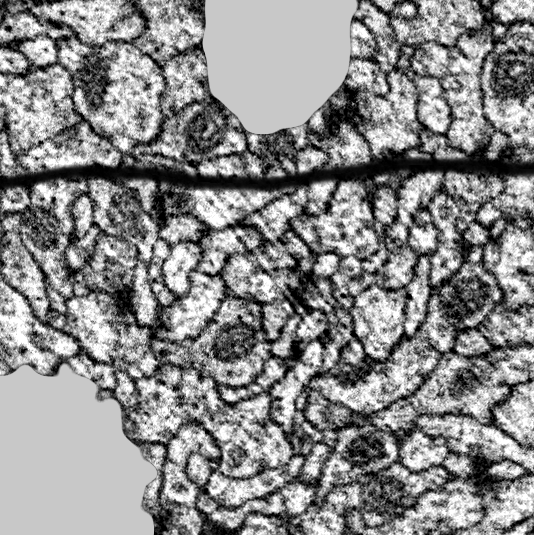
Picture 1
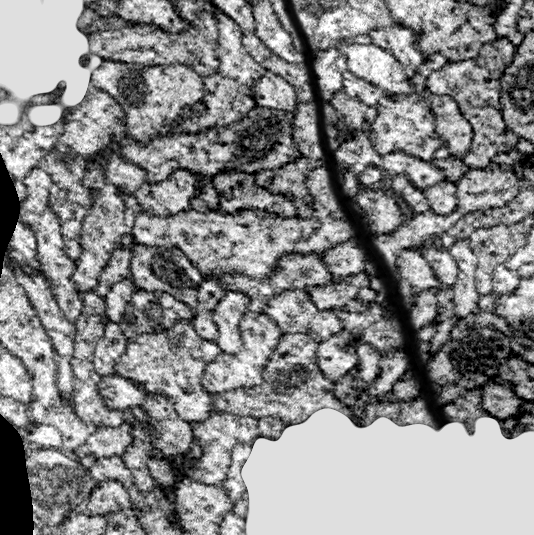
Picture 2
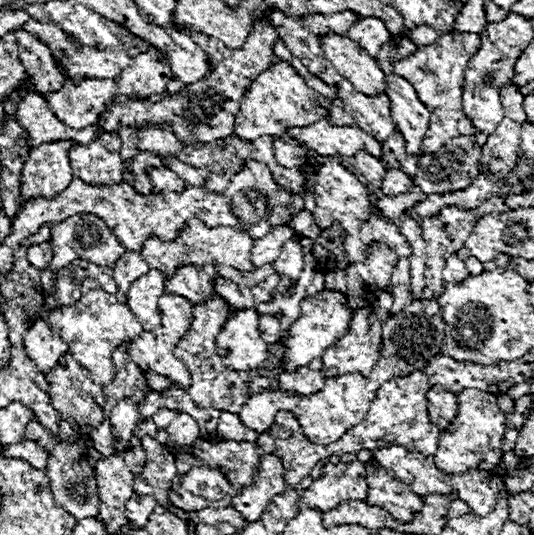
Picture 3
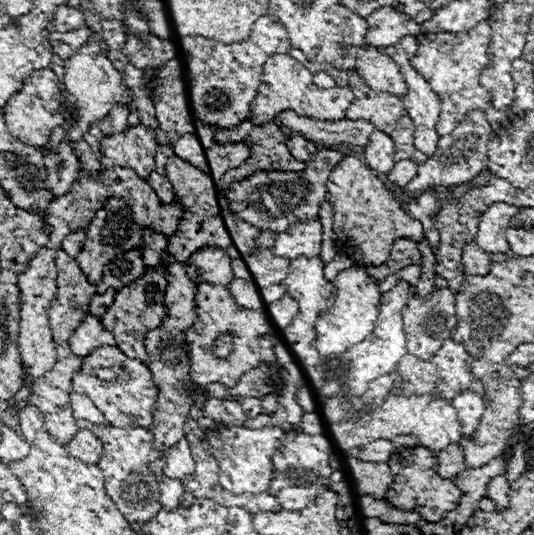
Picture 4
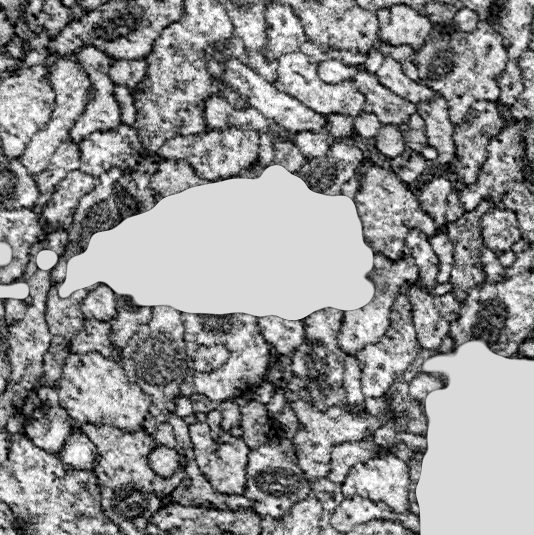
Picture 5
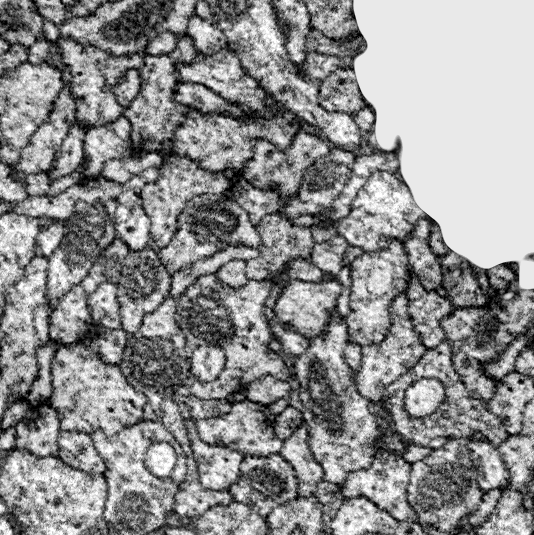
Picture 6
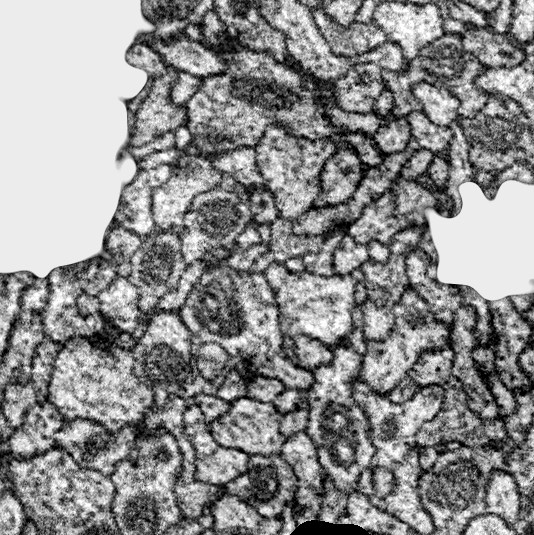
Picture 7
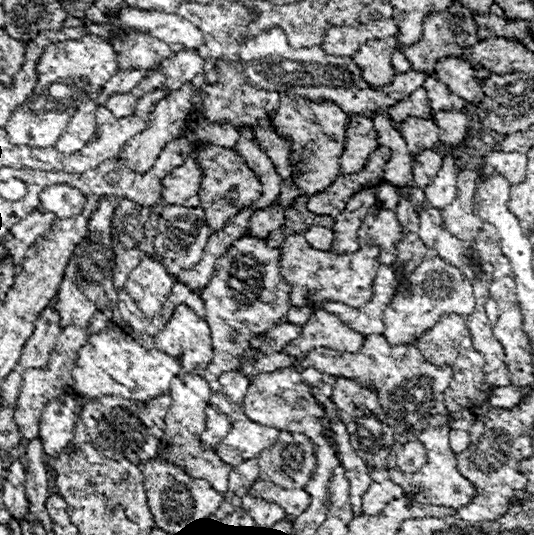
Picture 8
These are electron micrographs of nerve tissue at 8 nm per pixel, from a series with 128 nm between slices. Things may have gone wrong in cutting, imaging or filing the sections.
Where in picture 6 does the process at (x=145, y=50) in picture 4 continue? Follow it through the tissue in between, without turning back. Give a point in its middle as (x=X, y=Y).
(x=129, y=87)

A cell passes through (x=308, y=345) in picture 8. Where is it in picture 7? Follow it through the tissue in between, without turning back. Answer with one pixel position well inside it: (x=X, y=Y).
(x=311, y=354)

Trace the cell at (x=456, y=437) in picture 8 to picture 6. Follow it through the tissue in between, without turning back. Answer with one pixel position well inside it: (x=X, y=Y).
(x=415, y=453)

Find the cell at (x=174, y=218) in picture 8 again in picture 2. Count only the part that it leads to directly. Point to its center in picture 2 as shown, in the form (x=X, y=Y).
(x=169, y=363)

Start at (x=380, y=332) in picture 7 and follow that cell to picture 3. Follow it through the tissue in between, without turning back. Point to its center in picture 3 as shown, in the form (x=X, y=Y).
(x=323, y=319)

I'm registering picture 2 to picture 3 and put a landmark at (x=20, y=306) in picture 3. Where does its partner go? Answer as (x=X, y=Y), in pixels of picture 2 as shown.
(x=96, y=343)

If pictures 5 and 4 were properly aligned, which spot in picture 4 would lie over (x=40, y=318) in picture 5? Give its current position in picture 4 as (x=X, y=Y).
(x=49, y=315)

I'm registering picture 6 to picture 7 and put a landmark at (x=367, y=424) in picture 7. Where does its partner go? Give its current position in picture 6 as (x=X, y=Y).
(x=359, y=425)

